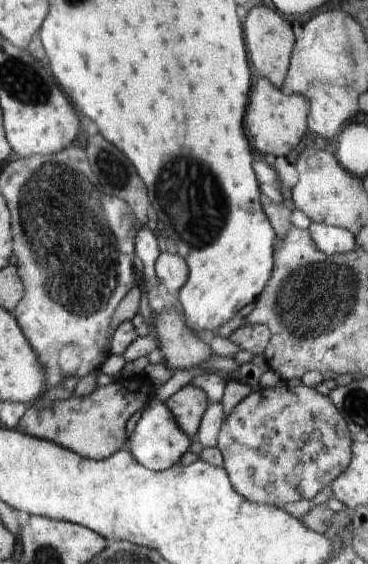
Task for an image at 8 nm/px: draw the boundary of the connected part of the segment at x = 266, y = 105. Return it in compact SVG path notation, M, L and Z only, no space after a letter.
M260 76L250 92L246 107L246 125L252 135L254 147L276 158L286 156L306 138L304 133L307 129L308 111L310 103L304 95L282 93L281 89L270 83L270 80Z

